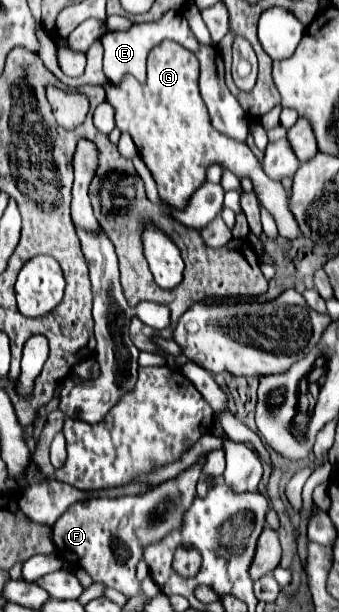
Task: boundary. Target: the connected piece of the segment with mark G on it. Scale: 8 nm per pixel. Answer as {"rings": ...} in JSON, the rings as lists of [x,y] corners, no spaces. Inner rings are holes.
{"rings":[[[162,41],[148,55],[148,81],[140,85],[134,77],[124,77],[120,85],[104,83],[106,101],[116,109],[116,127],[128,131],[138,147],[138,153],[150,169],[160,199],[168,201],[176,209],[186,207],[188,197],[206,179],[206,167],[218,163],[230,169],[236,177],[248,177],[254,183],[254,193],[262,207],[266,207],[284,239],[298,239],[302,233],[288,209],[288,193],[280,181],[272,181],[256,155],[246,143],[232,141],[216,131],[210,123],[206,105],[198,91],[198,59],[174,41]]]}

